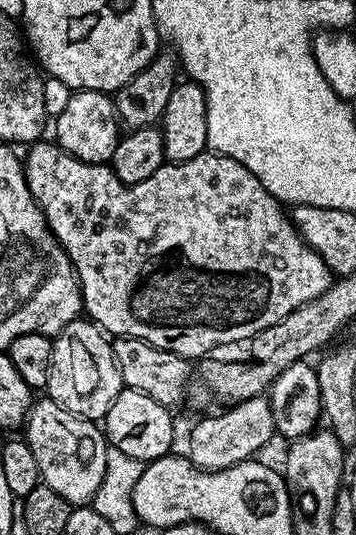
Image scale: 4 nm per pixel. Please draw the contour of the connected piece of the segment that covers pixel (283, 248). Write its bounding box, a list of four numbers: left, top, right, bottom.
[23,140,335,360]

